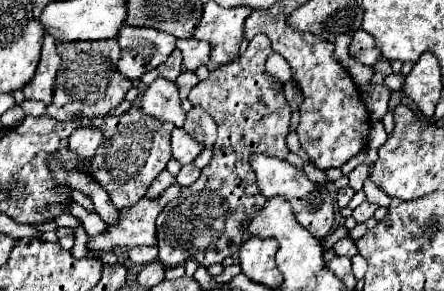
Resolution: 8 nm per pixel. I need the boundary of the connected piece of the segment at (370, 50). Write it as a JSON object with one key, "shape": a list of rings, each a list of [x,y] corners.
{"shape":[[[358,29],[356,35],[352,37],[350,51],[352,51],[352,57],[362,61],[364,65],[374,65],[376,59],[380,59],[380,51],[374,45],[372,35],[368,35],[364,29]]]}

